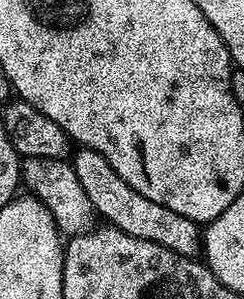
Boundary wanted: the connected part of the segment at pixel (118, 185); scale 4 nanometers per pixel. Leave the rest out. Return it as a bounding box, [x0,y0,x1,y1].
[70,148,201,260]

